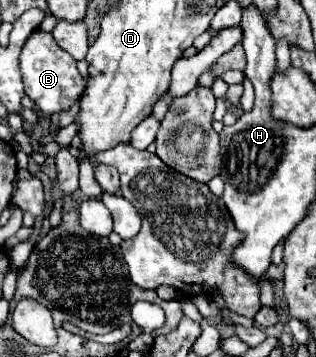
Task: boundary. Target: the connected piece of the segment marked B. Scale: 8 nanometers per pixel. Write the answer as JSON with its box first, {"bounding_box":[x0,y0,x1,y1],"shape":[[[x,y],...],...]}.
{"bounding_box":[21,30,85,116],"shape":[[[37,30],[29,36],[21,52],[21,74],[25,84],[25,94],[35,102],[43,116],[53,116],[57,112],[69,110],[85,90],[85,78],[77,70],[77,62],[53,40],[49,32]]]}

